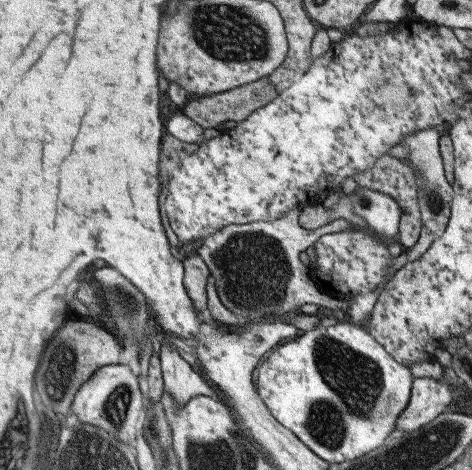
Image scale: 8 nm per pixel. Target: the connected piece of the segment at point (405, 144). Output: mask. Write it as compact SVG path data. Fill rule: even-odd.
M423 128L418 130L416 136L408 136L402 139L402 143L398 143L396 147L392 147L387 154L393 157L408 161L415 170L417 176L417 199L419 200L419 207L421 210L421 236L418 242L406 248L408 254L408 262L418 260L435 241L440 238L447 229L447 224L451 213L451 202L453 201L453 185L451 185L445 177L445 170L442 158L440 158L440 132L432 130L432 128Z

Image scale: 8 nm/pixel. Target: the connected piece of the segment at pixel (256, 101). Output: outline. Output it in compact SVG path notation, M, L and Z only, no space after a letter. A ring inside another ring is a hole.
M269 76L256 80L255 83L243 84L215 95L189 97L184 104L183 112L205 129L216 128L227 120L234 120L234 122L239 123L246 120L255 110L272 102L277 97L279 91L280 89L272 84L272 77Z

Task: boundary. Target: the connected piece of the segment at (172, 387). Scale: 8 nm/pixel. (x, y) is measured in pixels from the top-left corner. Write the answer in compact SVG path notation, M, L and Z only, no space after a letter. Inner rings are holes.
M168 339L161 342L161 369L164 380L164 393L170 393L175 398L175 405L183 407L188 400L198 395L220 400L218 388L204 380L196 373L190 364L180 357L178 350Z

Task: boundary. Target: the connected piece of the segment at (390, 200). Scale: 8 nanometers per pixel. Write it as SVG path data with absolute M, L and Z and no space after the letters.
M359 186L354 195L350 195L353 209L369 224L368 232L384 241L399 234L402 219L402 206L394 197Z

